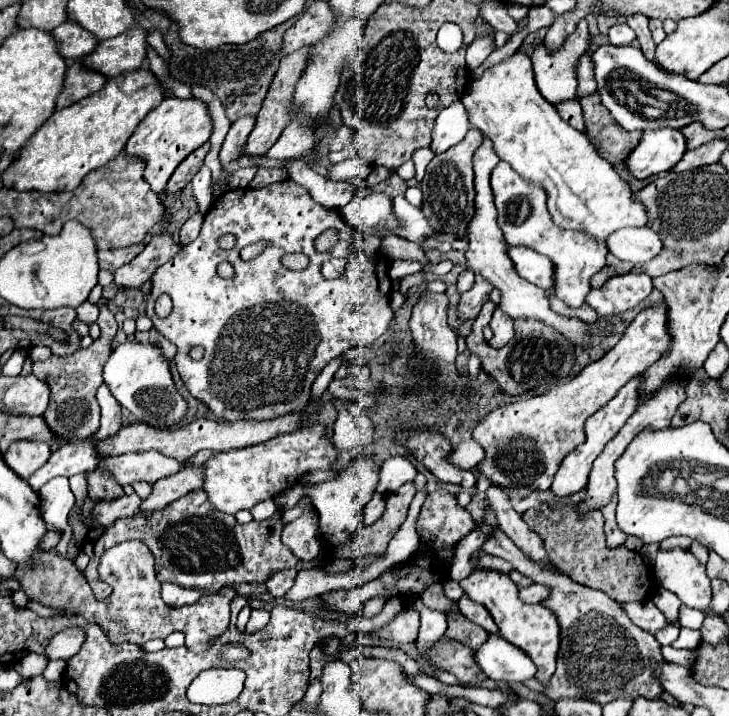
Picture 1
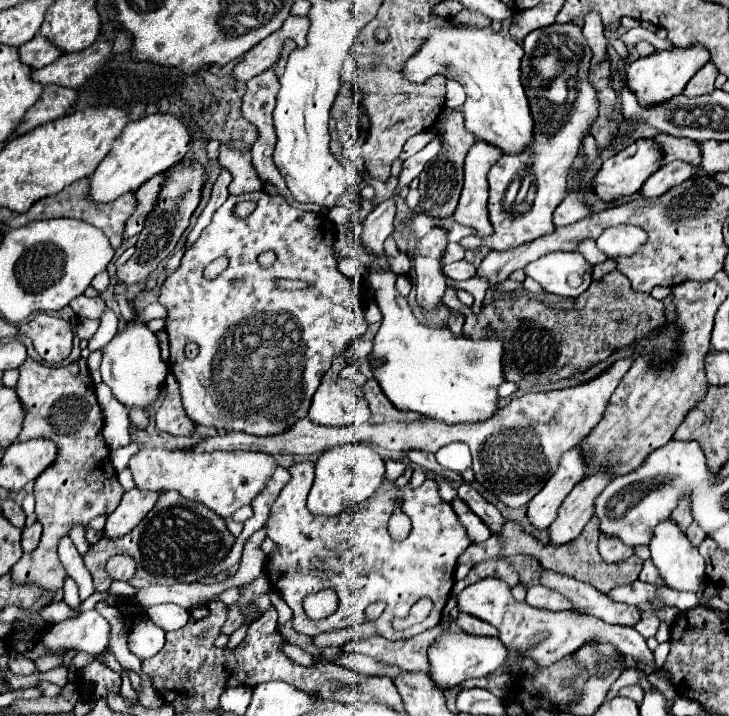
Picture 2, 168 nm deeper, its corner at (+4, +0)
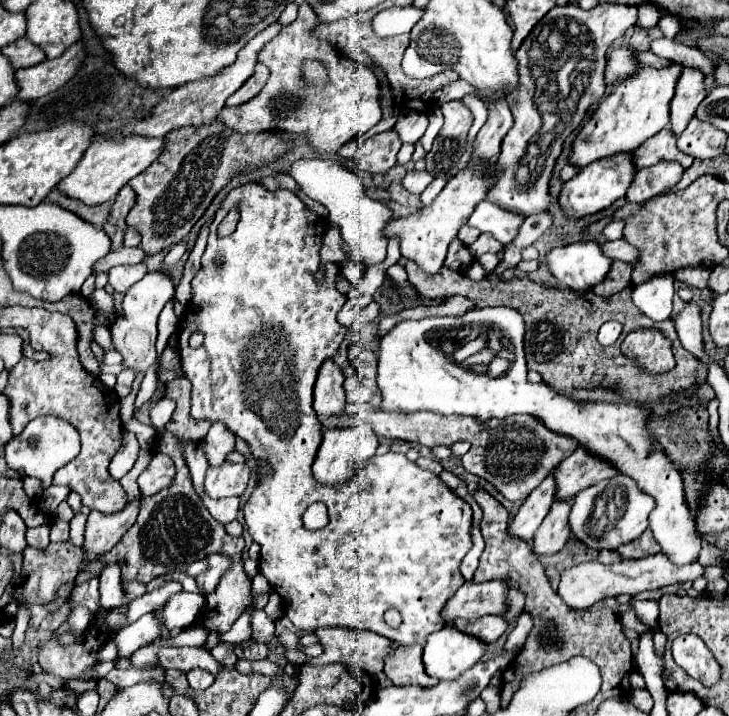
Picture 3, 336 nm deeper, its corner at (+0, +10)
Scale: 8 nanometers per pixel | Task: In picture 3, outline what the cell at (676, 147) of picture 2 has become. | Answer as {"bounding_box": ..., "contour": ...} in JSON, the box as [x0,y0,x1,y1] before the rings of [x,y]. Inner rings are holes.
{"bounding_box":[631,128,693,170],"contour":[[[669,128],[657,132],[649,140],[645,140],[631,156],[633,156],[633,166],[637,170],[645,168],[645,166],[651,166],[651,164],[657,164],[661,160],[679,162],[685,170],[693,164],[691,156],[683,154],[681,150],[677,150],[677,138],[671,134]]]}

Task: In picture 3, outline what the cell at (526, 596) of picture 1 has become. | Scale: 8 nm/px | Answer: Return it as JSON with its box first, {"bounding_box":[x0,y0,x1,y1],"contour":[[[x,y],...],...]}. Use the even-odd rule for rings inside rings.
{"bounding_box":[561,554,705,610],"contour":[[[655,554],[641,560],[621,560],[611,566],[605,566],[599,562],[581,562],[563,570],[561,598],[569,608],[579,610],[579,608],[589,608],[595,602],[609,596],[621,596],[621,594],[637,596],[645,590],[657,590],[671,584],[683,584],[687,580],[695,582],[697,578],[703,578],[703,574],[705,574],[705,568],[699,562],[691,562],[689,566],[673,566],[673,562],[665,558],[665,554]]]}

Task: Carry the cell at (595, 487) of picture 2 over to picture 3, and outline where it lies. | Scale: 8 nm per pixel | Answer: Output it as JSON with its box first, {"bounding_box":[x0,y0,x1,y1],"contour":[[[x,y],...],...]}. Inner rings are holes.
{"bounding_box":[531,500,571,556],"contour":[[[557,500],[553,502],[549,514],[545,516],[537,534],[533,536],[533,548],[531,548],[533,554],[537,556],[555,554],[567,544],[571,536],[571,528],[567,522],[569,510],[571,510],[569,502],[557,502]]]}

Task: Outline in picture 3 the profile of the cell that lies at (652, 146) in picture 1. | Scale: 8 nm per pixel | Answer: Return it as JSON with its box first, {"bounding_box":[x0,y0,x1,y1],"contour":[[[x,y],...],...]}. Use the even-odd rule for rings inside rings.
{"bounding_box":[559,154,635,220],"contour":[[[617,154],[611,158],[597,160],[589,166],[585,166],[583,170],[579,170],[569,182],[563,184],[563,188],[559,192],[559,208],[571,220],[579,220],[583,216],[597,214],[597,212],[609,208],[615,200],[625,196],[633,176],[635,176],[635,168],[633,168],[631,154]]]}

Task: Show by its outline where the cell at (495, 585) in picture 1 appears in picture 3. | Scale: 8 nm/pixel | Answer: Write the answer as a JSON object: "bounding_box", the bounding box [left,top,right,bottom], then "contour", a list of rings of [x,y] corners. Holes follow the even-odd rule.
{"bounding_box":[441,580,507,622],"contour":[[[491,580],[483,584],[465,582],[445,604],[441,612],[445,622],[453,622],[455,618],[477,620],[485,614],[505,614],[507,600],[507,584],[503,580]]]}

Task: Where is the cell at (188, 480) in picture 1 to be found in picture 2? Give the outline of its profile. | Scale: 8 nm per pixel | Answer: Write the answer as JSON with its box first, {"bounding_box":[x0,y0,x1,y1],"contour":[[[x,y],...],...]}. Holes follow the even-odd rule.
{"bounding_box":[103,488,161,538],"contour":[[[139,488],[125,492],[121,504],[115,508],[115,512],[109,514],[103,534],[109,538],[119,538],[131,532],[143,520],[143,516],[157,504],[159,496],[161,492],[145,492]]]}

